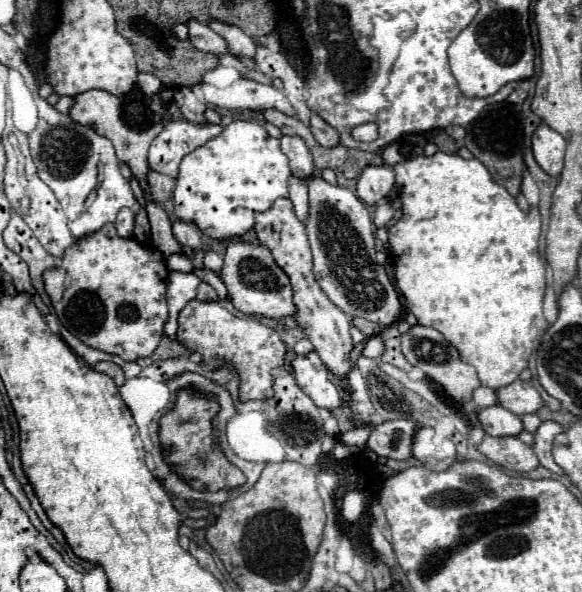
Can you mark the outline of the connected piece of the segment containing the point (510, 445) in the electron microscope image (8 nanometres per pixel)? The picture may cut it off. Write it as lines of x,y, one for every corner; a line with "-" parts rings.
486,436
478,450
496,466
502,466
506,470
514,472
530,472
538,468
538,458
532,452
530,446
520,442
516,436
504,436
504,438
492,438

